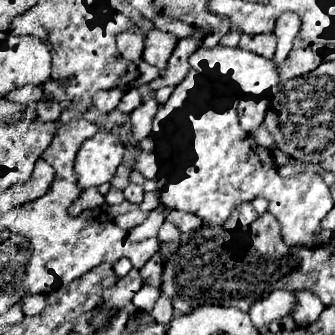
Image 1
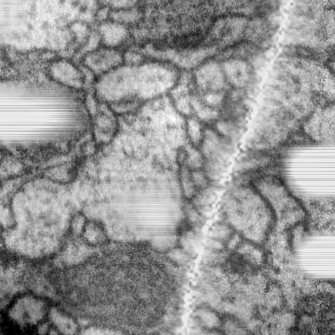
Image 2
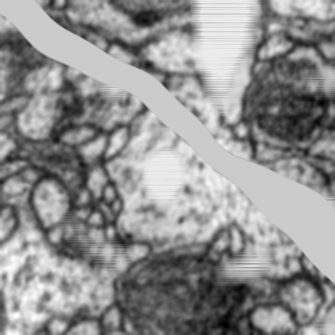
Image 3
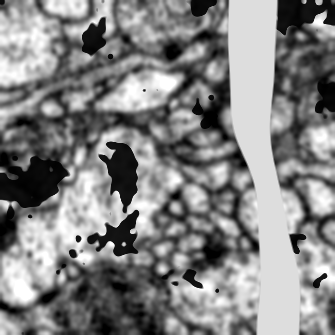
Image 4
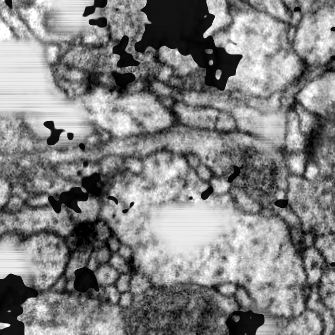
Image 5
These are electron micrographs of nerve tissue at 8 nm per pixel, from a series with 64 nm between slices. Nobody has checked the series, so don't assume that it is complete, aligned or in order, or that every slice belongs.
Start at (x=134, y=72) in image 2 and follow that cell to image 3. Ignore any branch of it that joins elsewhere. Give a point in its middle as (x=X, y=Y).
(x=180, y=53)

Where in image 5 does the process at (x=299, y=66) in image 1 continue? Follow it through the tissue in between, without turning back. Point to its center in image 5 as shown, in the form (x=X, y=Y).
(x=226, y=123)

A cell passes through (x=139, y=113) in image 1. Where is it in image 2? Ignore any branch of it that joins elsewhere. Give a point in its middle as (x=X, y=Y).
(x=215, y=149)

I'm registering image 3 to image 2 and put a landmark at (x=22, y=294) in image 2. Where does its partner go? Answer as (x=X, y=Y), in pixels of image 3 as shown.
(x=284, y=302)

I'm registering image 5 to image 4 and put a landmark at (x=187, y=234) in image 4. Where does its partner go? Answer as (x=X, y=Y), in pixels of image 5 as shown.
(x=110, y=264)

